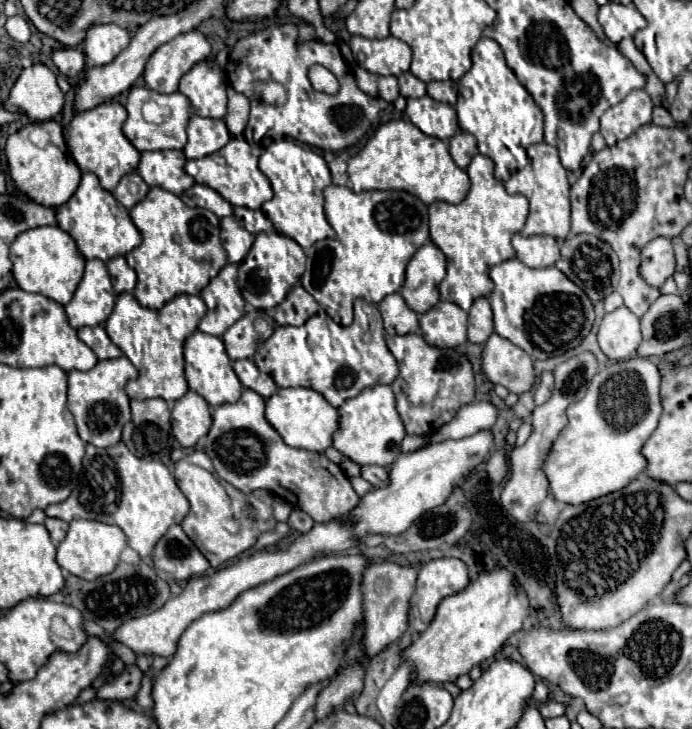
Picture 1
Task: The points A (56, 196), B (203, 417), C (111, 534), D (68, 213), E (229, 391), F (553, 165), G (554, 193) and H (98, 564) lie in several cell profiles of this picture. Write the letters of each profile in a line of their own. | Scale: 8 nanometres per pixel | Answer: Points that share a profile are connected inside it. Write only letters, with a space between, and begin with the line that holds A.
A
B
C H
D
E
F G

